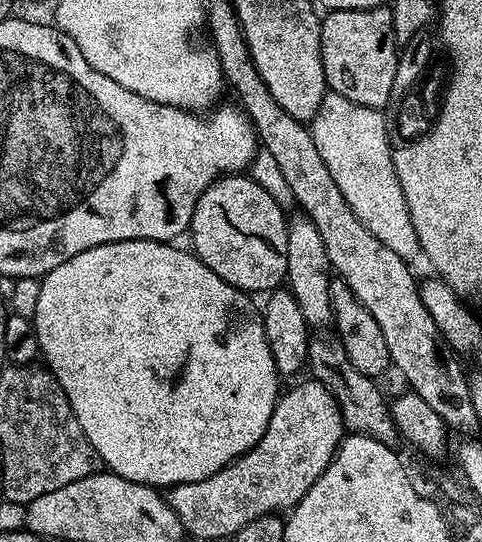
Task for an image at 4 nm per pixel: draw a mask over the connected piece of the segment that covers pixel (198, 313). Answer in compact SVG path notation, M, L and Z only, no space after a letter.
M122 240L93 246L69 258L69 262L61 262L57 270L49 270L49 274L42 277L41 294L37 297L37 310L33 317L42 359L47 359L46 367L65 390L73 406L73 414L77 422L81 422L85 438L93 442L100 461L129 482L150 484L160 490L181 482L201 482L201 478L217 474L226 464L232 464L238 456L243 456L257 443L261 434L265 434L281 395L281 377L265 338L263 317L251 305L252 297L213 274L213 270L209 270L209 266L205 266L194 251L175 246L174 243L158 240Z

